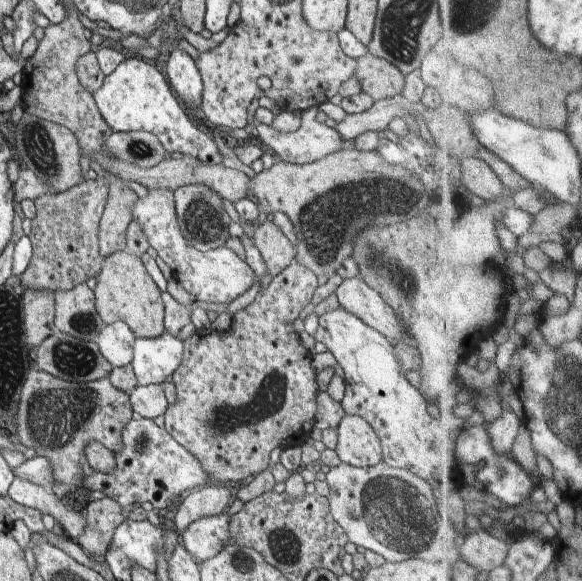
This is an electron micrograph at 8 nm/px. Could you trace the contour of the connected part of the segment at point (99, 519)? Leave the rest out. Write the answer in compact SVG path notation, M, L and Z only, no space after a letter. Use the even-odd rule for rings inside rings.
M106 496L88 503L84 514L86 515L84 533L74 542L90 556L106 553L116 526L125 520L121 505L115 499Z

